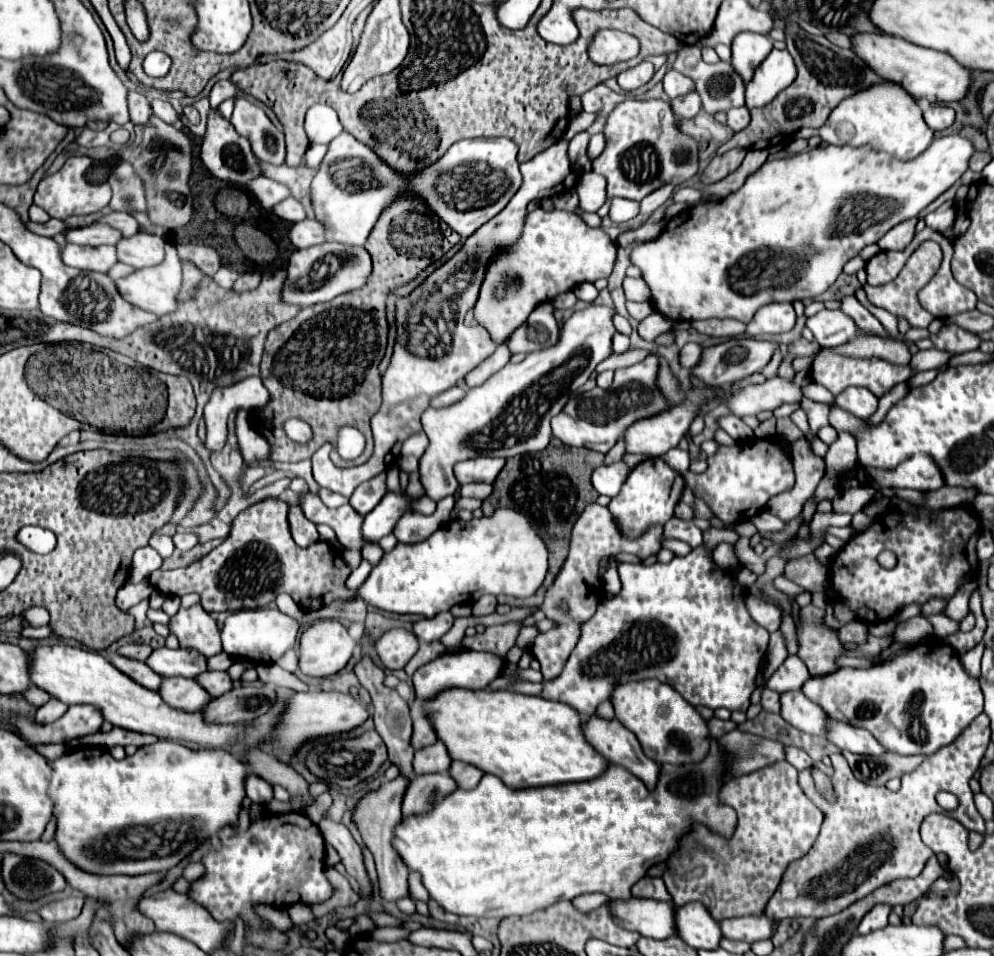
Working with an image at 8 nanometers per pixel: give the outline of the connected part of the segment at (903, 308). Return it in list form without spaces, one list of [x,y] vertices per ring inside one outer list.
[[[907,262],[901,274],[883,286],[871,286],[865,284],[867,298],[875,306],[883,306],[895,316],[905,316],[913,328],[927,328],[933,322],[933,316],[919,304],[917,292],[927,286],[931,280],[931,272],[923,270],[917,264],[933,264],[933,272],[939,270],[939,262]]]

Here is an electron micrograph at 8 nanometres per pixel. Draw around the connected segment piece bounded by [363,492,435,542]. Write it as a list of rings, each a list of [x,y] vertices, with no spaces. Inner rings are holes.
[[[387,492],[381,502],[365,516],[363,524],[363,538],[369,542],[377,542],[379,538],[393,532],[397,520],[405,512],[417,512],[417,514],[433,514],[435,502],[429,496],[411,498],[409,494],[399,492]]]

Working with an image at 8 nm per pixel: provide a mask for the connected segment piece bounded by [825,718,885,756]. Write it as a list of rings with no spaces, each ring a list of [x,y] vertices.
[[[829,718],[825,726],[827,726],[825,738],[839,750],[849,750],[853,754],[865,754],[865,756],[877,756],[885,752],[881,744],[873,740],[873,734],[865,732],[863,728],[855,728],[851,724],[845,724],[833,718]]]

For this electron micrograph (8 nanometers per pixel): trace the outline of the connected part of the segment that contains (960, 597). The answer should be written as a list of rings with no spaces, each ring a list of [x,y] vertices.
[[[967,580],[959,592],[947,602],[947,606],[943,608],[943,614],[955,622],[961,622],[967,614],[969,614],[969,608],[967,608],[967,602],[969,602],[969,592],[973,592],[973,588],[977,588],[977,580]]]

